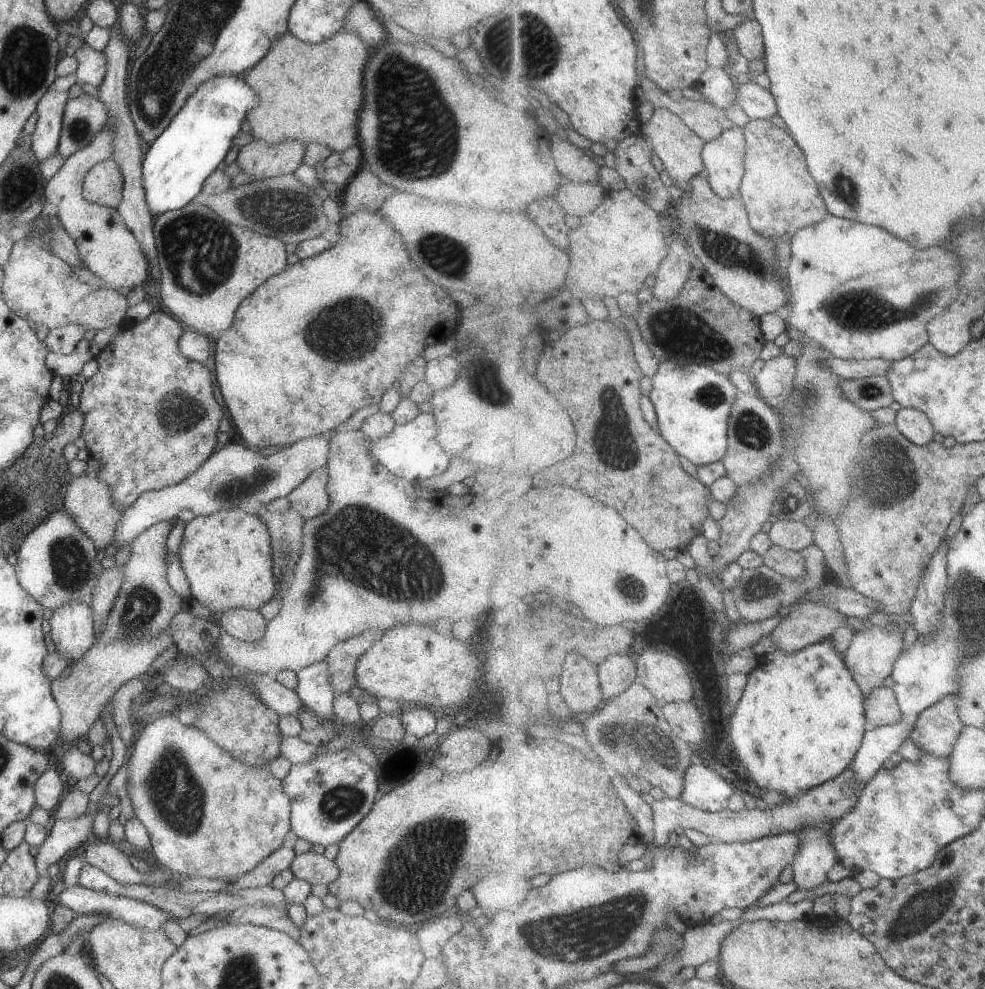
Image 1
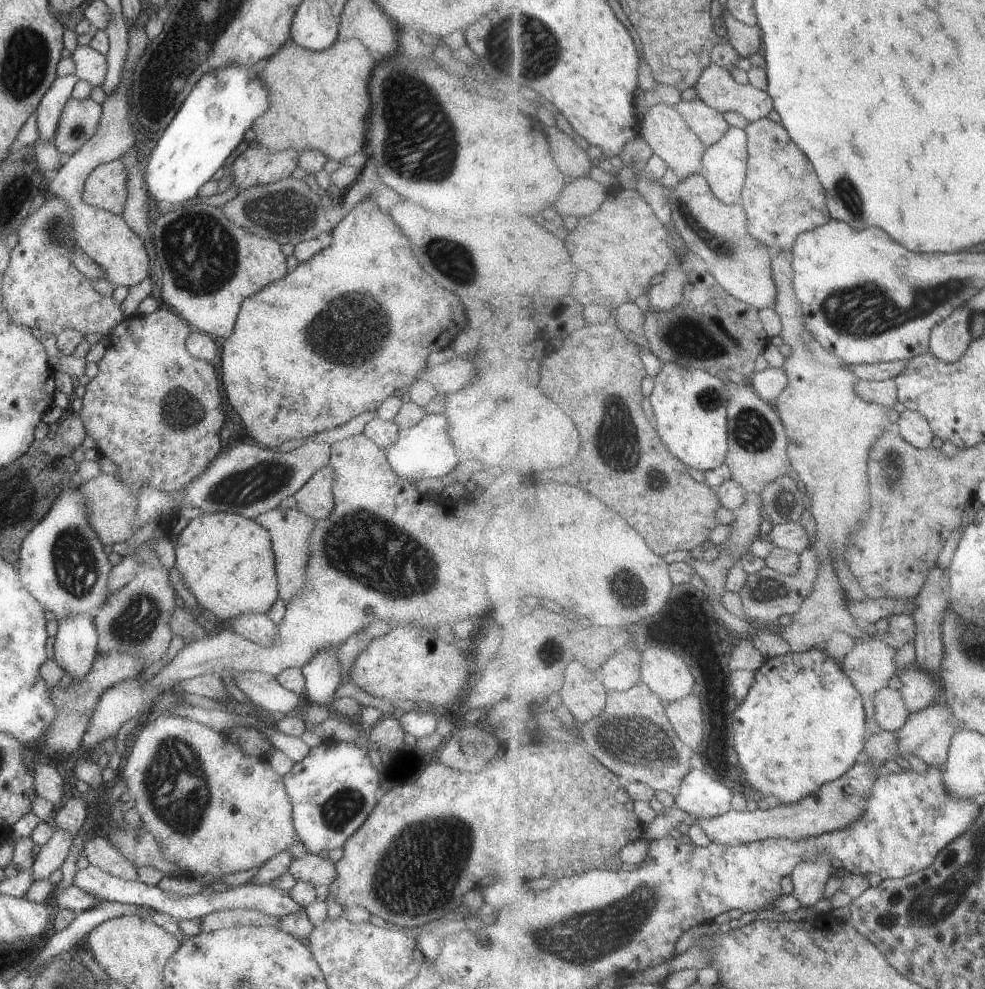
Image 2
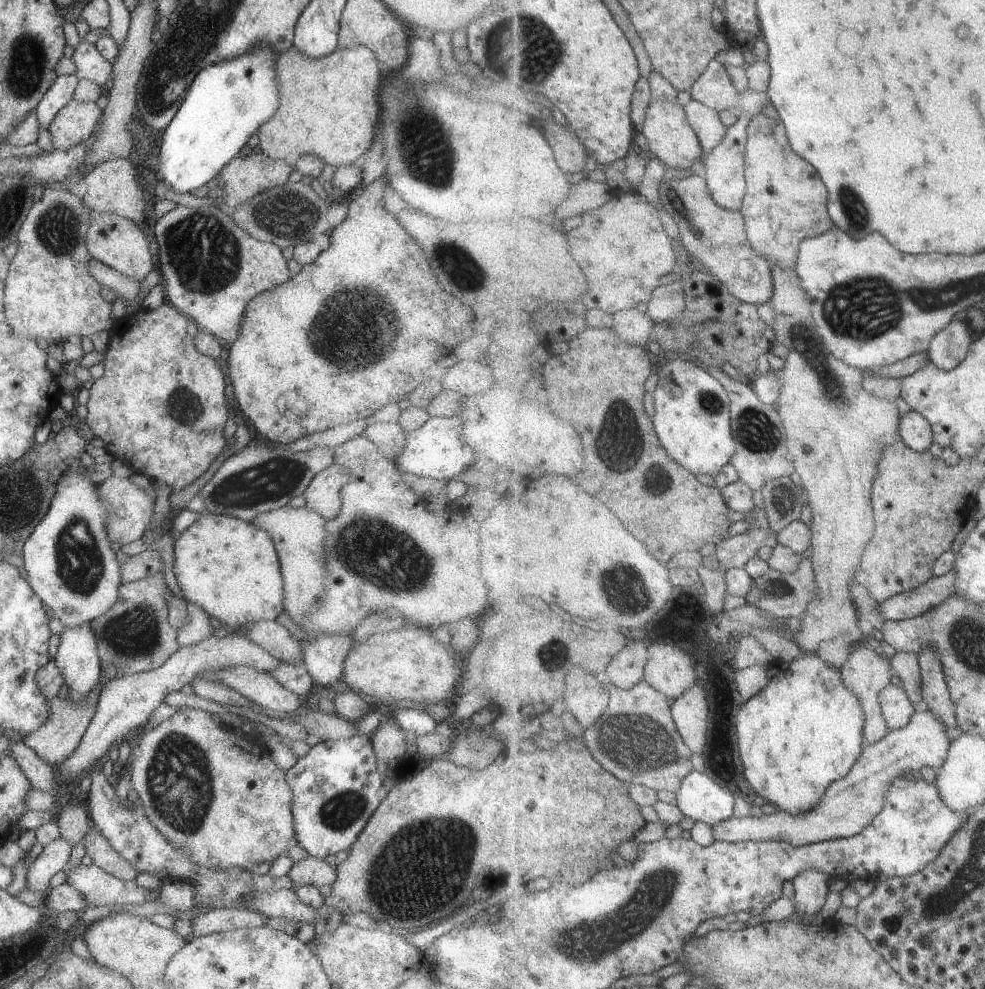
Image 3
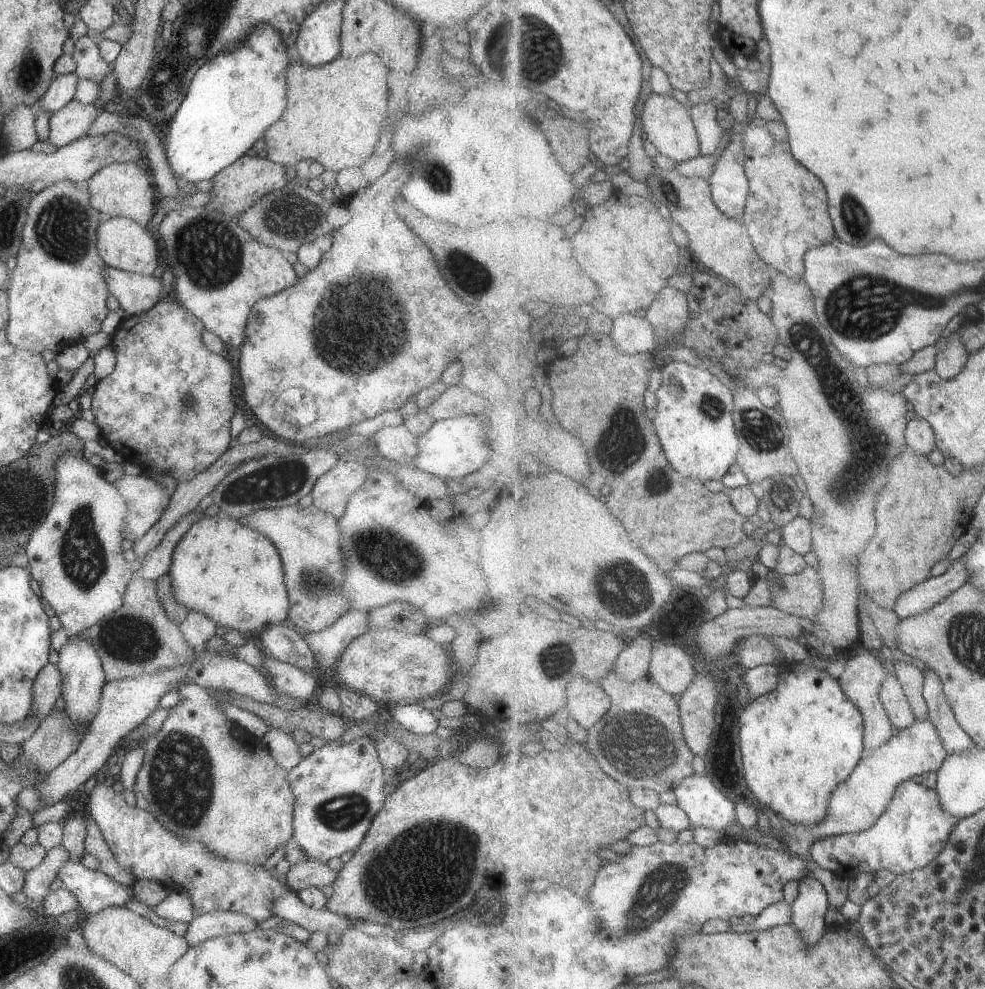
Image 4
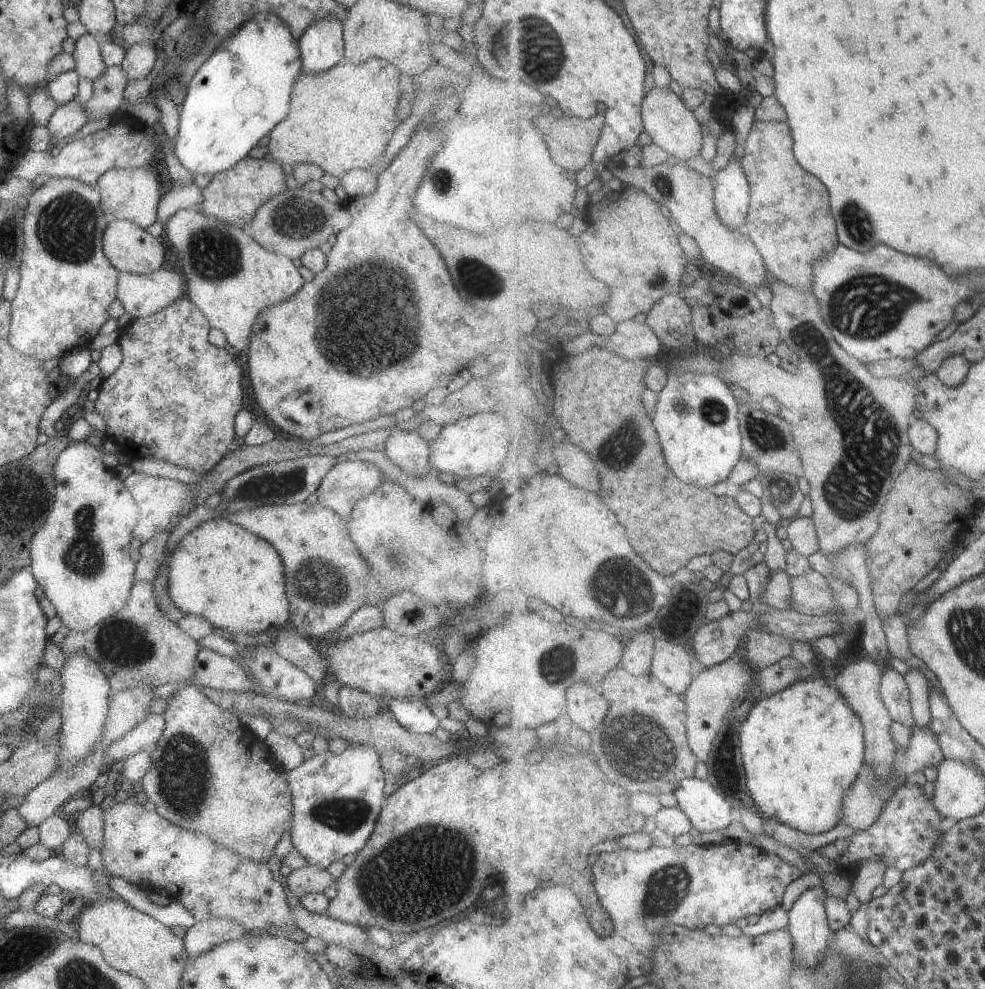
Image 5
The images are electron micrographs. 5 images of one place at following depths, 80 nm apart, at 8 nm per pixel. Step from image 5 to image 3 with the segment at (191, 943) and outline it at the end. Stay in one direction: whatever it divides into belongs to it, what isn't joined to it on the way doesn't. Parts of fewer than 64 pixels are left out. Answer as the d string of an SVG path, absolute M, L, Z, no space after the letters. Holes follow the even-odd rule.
M216 908L202 912L190 919L191 933L187 940L195 939L212 933L233 931L242 927L260 927L267 918L255 911L243 908Z

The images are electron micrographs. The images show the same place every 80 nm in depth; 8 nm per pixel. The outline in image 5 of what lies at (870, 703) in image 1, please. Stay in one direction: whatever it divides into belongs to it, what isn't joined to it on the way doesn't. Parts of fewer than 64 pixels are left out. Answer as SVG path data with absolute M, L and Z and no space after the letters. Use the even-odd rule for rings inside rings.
M889 667L883 676L881 698L894 721L911 729L916 726L907 682L899 672Z

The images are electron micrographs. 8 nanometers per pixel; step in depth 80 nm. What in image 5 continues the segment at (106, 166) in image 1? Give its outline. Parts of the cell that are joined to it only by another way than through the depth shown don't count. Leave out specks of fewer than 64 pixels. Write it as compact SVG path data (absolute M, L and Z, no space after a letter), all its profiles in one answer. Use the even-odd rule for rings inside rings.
M145 167L105 170L94 183L99 194L99 210L107 218L126 219L141 229L149 227L156 222L156 210L161 197L161 186L155 177L155 174Z

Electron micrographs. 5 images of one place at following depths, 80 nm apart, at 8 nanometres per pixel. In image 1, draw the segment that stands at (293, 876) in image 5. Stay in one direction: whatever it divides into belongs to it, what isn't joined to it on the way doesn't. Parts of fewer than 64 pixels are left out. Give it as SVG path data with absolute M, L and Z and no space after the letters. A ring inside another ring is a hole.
M313 850L294 856L290 862L290 871L295 879L304 880L310 885L327 885L338 875L335 863Z

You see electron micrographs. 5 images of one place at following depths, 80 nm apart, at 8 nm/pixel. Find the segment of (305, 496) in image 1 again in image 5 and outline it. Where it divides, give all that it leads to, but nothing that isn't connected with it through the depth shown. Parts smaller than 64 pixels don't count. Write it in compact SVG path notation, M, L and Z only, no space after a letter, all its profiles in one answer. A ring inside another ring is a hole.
M351 460L338 462L321 478L314 493L316 504L333 510L345 520L357 498L371 494L378 482L385 478L373 463Z

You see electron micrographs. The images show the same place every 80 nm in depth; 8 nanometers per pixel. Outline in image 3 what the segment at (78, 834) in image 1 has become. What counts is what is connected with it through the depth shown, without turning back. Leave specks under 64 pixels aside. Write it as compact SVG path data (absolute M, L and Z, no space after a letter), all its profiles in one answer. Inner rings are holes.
M57 838L43 847L37 859L28 866L25 888L37 892L48 891L51 877L65 870L71 848L72 845L63 838Z

